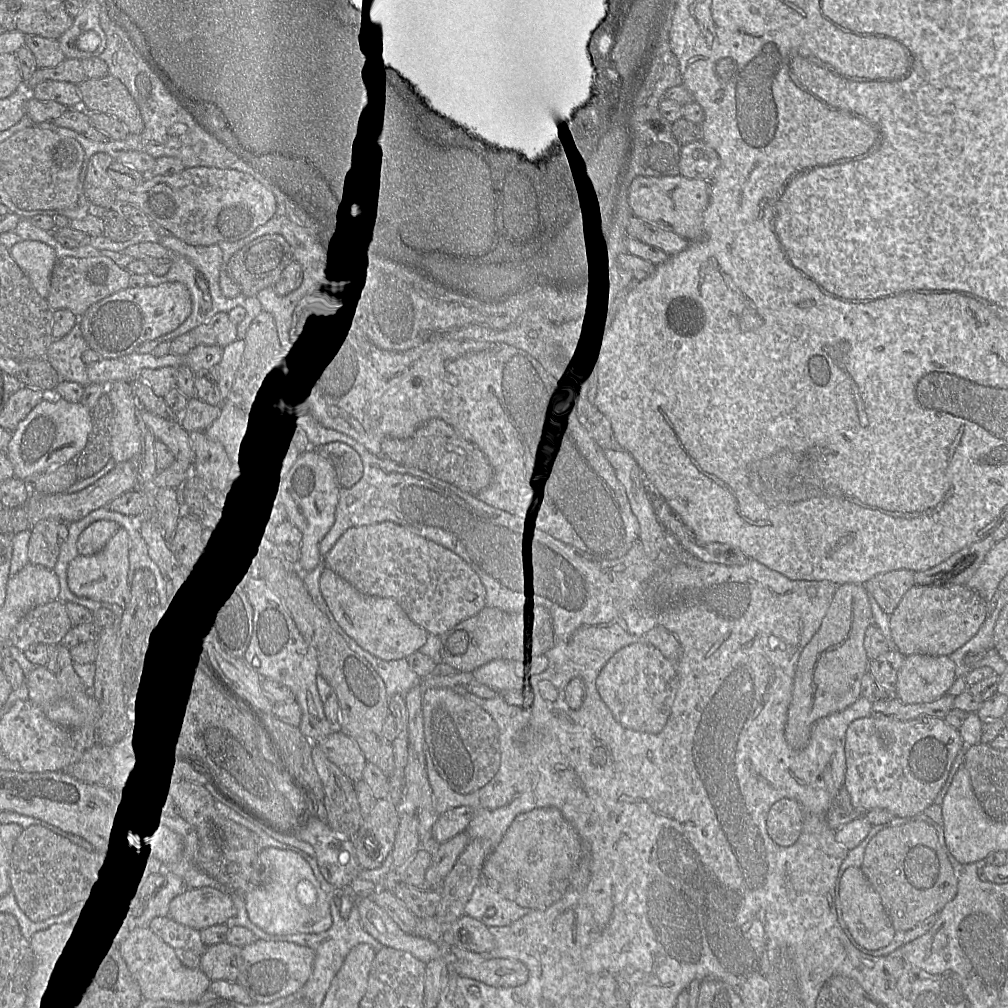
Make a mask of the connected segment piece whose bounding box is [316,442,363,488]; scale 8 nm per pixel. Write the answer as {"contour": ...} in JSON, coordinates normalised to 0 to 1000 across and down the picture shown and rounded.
{"contour":[[[330,438],[314,444],[313,449],[328,458],[337,484],[347,484],[358,475],[358,455],[345,441]]]}

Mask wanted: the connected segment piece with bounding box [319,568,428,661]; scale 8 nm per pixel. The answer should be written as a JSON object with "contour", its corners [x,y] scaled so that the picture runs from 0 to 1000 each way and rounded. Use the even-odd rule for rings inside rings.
{"contour":[[[325,563],[316,574],[316,584],[338,624],[359,644],[382,656],[404,653],[424,635],[425,627],[412,619],[389,593],[361,590]]]}

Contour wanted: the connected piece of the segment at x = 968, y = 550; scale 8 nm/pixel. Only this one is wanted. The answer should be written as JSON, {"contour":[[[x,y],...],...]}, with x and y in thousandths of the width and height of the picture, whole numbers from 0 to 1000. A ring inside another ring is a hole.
{"contour":[[[982,531],[963,539],[933,560],[915,566],[907,566],[910,580],[958,580],[989,538]]]}

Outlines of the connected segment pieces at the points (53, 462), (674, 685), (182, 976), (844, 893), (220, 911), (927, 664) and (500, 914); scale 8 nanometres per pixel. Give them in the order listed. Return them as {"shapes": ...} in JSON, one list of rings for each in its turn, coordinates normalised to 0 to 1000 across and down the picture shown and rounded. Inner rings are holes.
{"shapes":[[[[56,388],[47,390],[37,403],[35,403],[25,416],[19,419],[12,429],[12,435],[6,444],[6,451],[13,461],[14,473],[24,478],[30,478],[36,472],[49,467],[59,461],[73,457],[83,444],[88,430],[91,427],[91,410],[79,399],[69,400],[60,395]]],[[[630,638],[611,647],[595,666],[593,687],[609,712],[619,721],[653,727],[660,720],[674,681],[669,660],[649,641]]],[[[150,924],[127,926],[117,947],[146,992],[193,995],[207,982],[209,972],[198,961],[184,959],[173,942]]],[[[842,860],[833,874],[833,898],[836,912],[846,931],[856,939],[870,942],[880,938],[889,923],[879,906],[872,886],[860,873],[853,860]]],[[[208,880],[187,882],[169,895],[167,905],[174,915],[196,924],[224,917],[233,907],[228,887]]],[[[905,649],[891,666],[888,686],[896,697],[922,697],[940,688],[948,673],[947,658],[941,651]]],[[[483,876],[472,878],[461,899],[462,908],[475,913],[484,920],[505,918],[525,904],[499,890]]]]}

